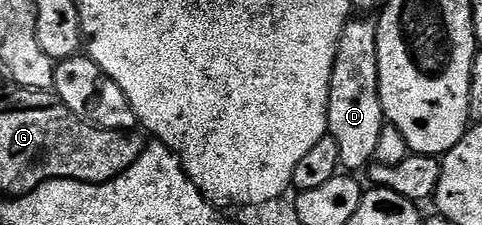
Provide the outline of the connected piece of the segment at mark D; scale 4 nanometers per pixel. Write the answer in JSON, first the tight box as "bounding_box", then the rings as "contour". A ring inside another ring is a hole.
{"bounding_box":[327,21,385,173],"contour":[[[347,21],[337,46],[333,62],[333,74],[329,86],[329,106],[327,107],[327,131],[341,150],[340,165],[348,173],[358,173],[358,168],[366,169],[375,159],[377,138],[381,134],[385,117],[379,97],[379,67],[377,66],[376,21]]]}

